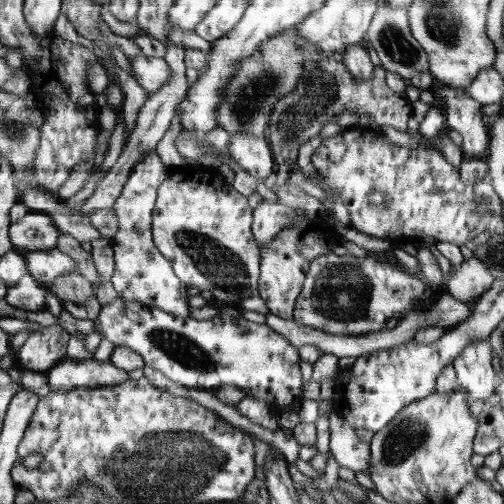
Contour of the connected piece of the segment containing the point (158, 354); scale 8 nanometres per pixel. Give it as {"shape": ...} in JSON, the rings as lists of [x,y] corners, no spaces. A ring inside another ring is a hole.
{"shape":[[[118,296],[100,309],[94,321],[95,331],[100,332],[104,339],[110,339],[114,346],[131,348],[142,356],[146,365],[159,370],[172,382],[188,389],[214,391],[224,384],[230,384],[245,392],[248,397],[266,402],[276,412],[284,408],[297,411],[299,408],[296,406],[296,400],[302,396],[303,386],[298,352],[287,338],[272,330],[266,323],[259,324],[227,314],[208,320],[182,318],[180,315],[168,314],[168,311],[160,310],[160,307],[128,301]]]}

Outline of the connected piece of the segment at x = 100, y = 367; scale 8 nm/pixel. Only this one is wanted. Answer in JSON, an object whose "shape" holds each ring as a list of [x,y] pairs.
{"shape":[[[64,359],[46,371],[48,390],[70,392],[75,388],[114,386],[129,379],[125,370],[116,368],[110,360],[73,361]]]}

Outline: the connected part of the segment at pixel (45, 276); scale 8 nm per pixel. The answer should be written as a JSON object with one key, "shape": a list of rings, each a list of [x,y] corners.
{"shape":[[[58,248],[26,252],[23,257],[27,262],[28,273],[45,287],[52,286],[58,277],[77,272],[76,261]]]}

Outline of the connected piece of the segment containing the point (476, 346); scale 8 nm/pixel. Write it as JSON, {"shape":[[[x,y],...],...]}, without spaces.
{"shape":[[[487,340],[471,342],[456,358],[453,367],[457,374],[459,388],[467,394],[469,402],[487,400],[495,394],[492,347]]]}

